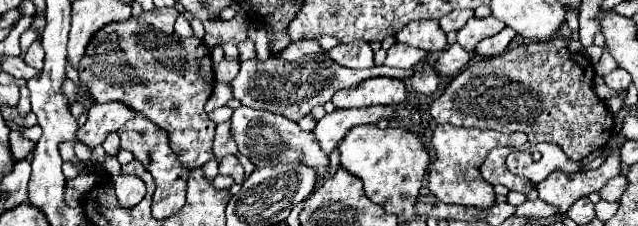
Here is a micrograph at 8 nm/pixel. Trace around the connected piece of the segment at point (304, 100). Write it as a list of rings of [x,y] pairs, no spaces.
[[[311,53],[301,57],[299,61],[285,61],[277,57],[269,57],[267,61],[241,61],[241,69],[233,79],[233,97],[241,101],[241,105],[267,109],[289,117],[291,121],[299,121],[303,115],[311,113],[313,107],[325,105],[331,97],[345,87],[353,87],[371,77],[399,77],[409,79],[415,75],[415,69],[393,69],[393,67],[369,67],[369,69],[351,69],[335,63],[327,57],[327,53]]]

